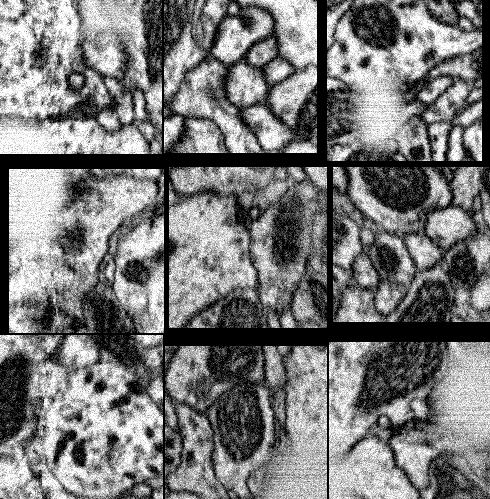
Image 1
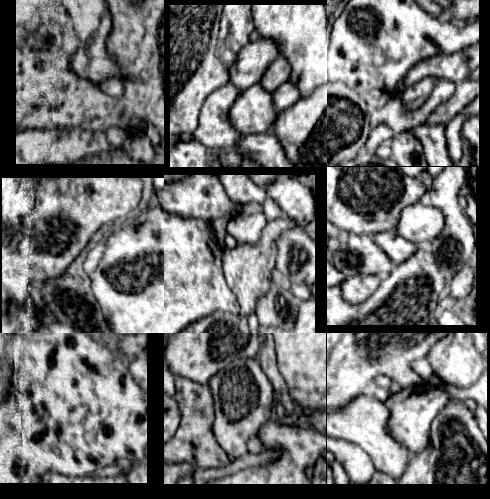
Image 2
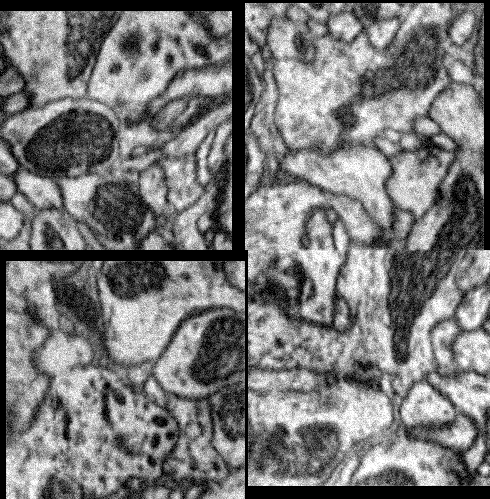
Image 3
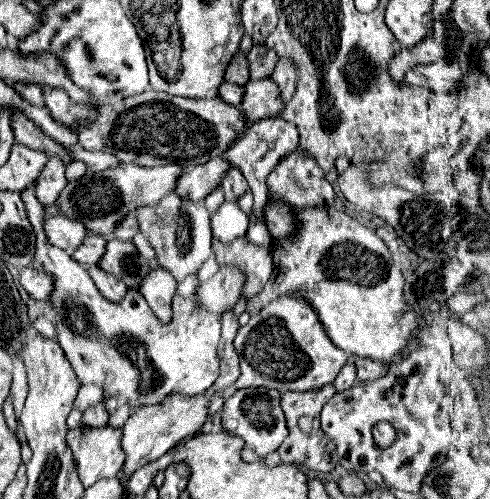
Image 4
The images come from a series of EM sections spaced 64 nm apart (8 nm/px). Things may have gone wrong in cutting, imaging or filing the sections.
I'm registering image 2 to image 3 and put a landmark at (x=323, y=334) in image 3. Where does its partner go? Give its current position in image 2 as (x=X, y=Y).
(x=83, y=93)

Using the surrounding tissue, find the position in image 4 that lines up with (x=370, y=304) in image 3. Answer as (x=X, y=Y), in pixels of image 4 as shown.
(x=358, y=56)

